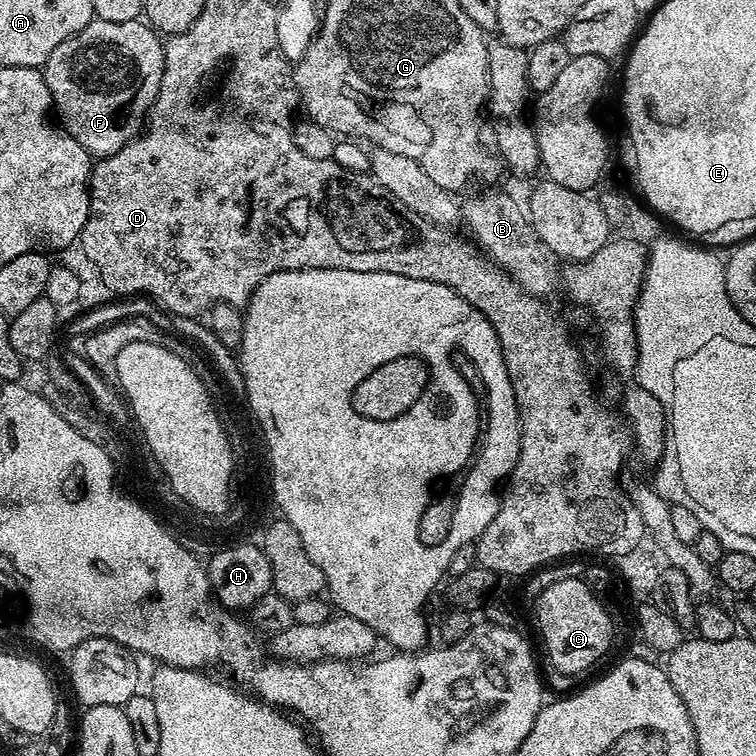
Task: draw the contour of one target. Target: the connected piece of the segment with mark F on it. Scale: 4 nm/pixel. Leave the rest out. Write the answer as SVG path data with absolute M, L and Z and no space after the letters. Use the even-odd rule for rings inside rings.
M95 18L78 34L71 36L66 42L62 42L50 54L50 58L44 63L42 69L44 81L52 95L52 107L55 115L60 115L59 123L65 132L69 134L87 150L93 158L103 158L122 150L142 128L142 121L147 117L152 103L156 100L158 90L162 86L162 74L164 73L164 45L155 28L143 19L130 22L106 22ZM80 40L106 40L116 42L126 54L132 54L132 58L142 66L142 76L146 78L144 86L138 92L126 90L124 92L112 92L102 86L92 86L96 80L88 80L88 66L80 66L78 58L82 58L82 50L88 46L88 42Z

